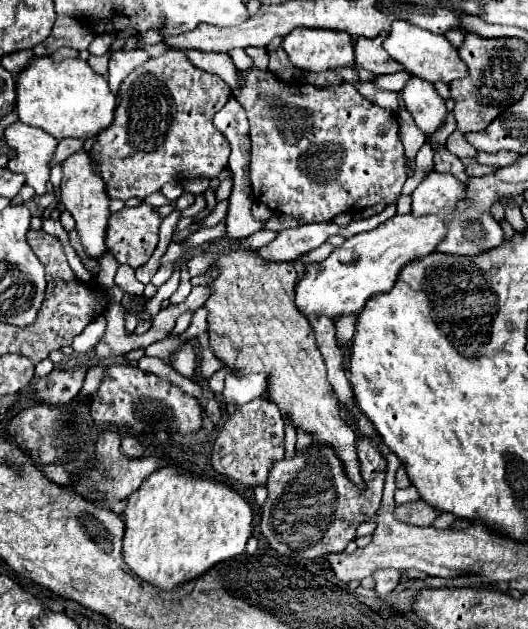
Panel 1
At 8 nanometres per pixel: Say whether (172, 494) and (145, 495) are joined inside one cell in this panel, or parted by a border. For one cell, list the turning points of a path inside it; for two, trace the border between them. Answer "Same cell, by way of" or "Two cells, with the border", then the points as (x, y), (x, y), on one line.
Same cell, by way of (163, 490)

